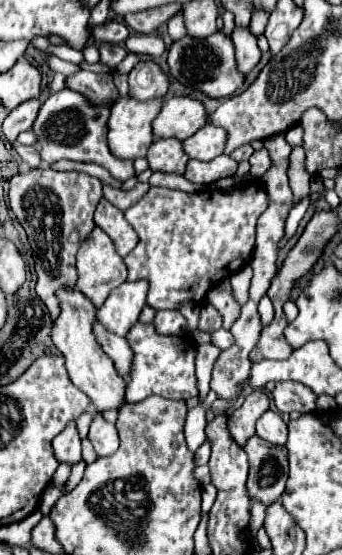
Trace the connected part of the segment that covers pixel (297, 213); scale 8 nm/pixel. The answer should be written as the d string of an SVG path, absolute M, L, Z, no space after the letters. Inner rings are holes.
M304 197L302 201L298 201L298 203L292 207L290 217L288 217L286 237L284 237L284 243L280 243L280 247L284 247L284 245L286 245L286 241L296 233L296 227L298 227L298 223L300 223L300 219L304 217L304 213L306 213L306 209L308 209L308 207L310 207L310 197Z

